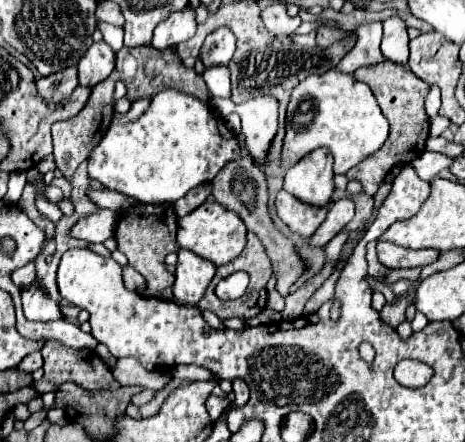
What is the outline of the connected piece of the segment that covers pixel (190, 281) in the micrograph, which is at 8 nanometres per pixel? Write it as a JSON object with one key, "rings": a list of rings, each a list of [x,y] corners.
{"rings":[[[179,249],[173,295],[185,305],[197,305],[215,275],[215,265],[193,251]]]}

